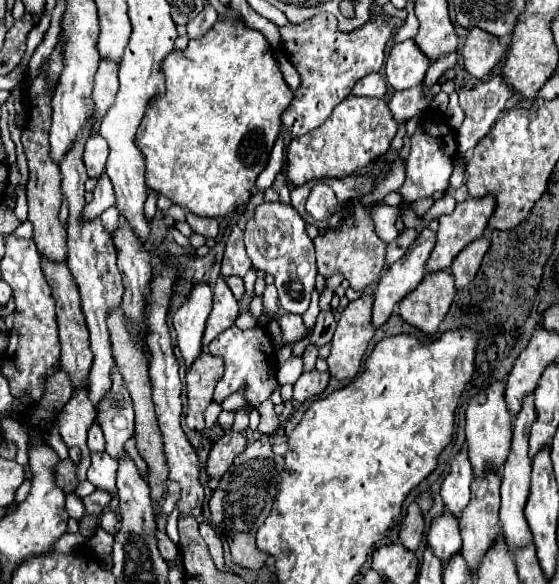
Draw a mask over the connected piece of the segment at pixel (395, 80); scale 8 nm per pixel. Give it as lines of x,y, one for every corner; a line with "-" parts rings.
405,40
401,44
395,44
385,64
387,84
393,86
395,90
421,86
429,66
431,66
429,58
423,52
419,52
415,40

